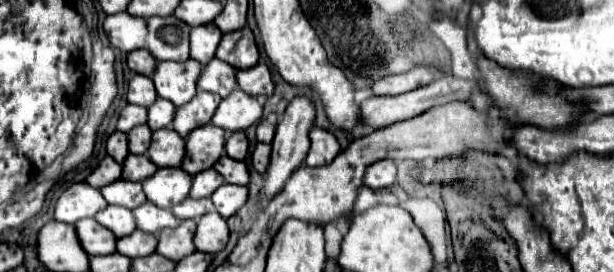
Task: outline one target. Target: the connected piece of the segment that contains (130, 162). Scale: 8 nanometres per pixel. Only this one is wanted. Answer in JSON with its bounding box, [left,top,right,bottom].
[123,155,157,181]

